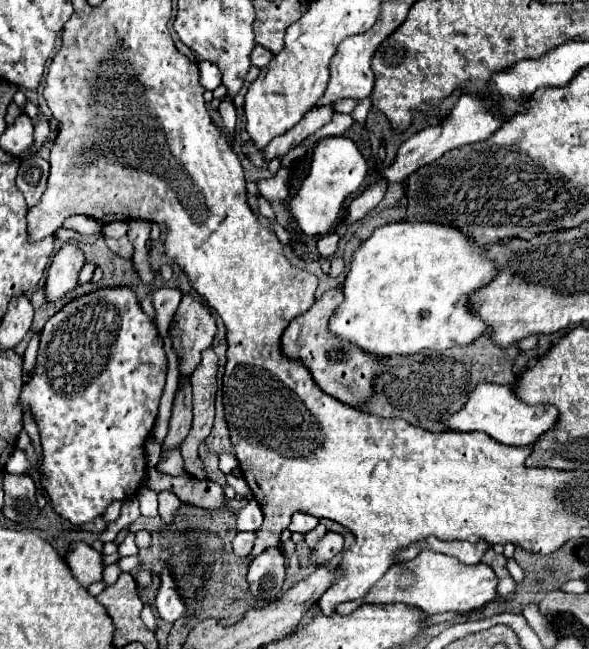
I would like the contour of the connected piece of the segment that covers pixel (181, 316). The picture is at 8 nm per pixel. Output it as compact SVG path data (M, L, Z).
M183 296L175 322L169 328L169 338L179 356L181 376L191 376L201 362L201 352L213 344L217 332L215 318L207 306L193 296Z

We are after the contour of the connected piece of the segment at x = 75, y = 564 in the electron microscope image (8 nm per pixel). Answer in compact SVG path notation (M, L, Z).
M77 542L65 560L67 560L71 572L75 574L75 578L81 584L85 584L85 588L93 582L103 580L103 568L105 568L103 556L99 552L95 552L91 546L87 546L85 542Z

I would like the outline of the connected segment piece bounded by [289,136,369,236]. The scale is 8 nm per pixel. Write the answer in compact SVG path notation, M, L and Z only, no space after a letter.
M331 136L319 140L313 146L313 162L309 174L299 186L299 190L295 192L295 196L289 200L289 210L295 216L299 228L307 236L327 234L339 222L345 198L359 190L367 174L369 174L369 164L361 156L353 140L345 136Z

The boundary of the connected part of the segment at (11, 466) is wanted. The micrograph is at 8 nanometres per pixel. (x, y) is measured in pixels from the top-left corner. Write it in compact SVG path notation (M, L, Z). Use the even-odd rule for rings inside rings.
M15 448L9 461L5 466L5 470L12 474L30 474L29 462L24 450Z

